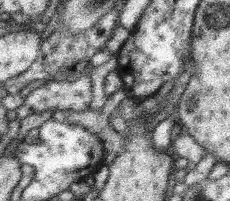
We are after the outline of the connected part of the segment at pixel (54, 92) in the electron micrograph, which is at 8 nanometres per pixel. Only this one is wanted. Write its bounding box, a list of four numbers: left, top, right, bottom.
[17,75,92,122]

